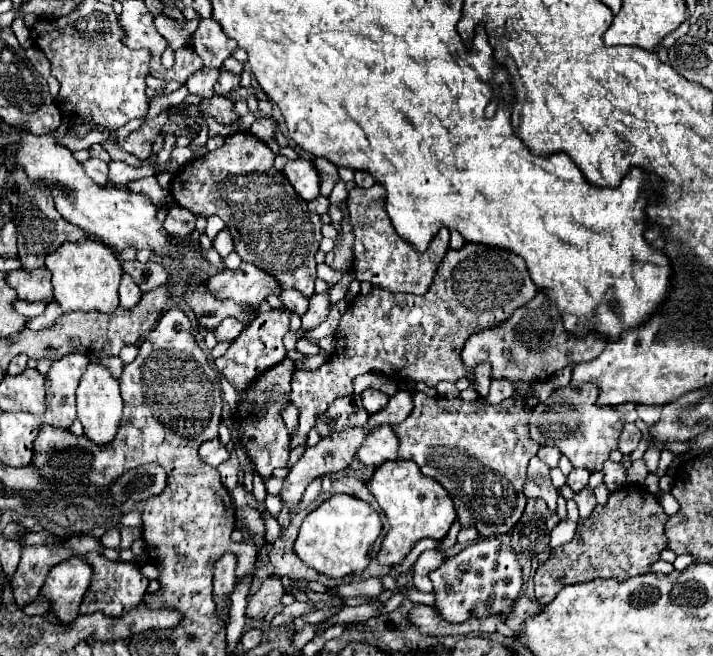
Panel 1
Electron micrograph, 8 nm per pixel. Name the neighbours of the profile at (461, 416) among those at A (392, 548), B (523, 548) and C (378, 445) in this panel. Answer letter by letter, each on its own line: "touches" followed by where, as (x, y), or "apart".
A: touches (435, 480)
B: touches (519, 517)
C: touches (399, 440)

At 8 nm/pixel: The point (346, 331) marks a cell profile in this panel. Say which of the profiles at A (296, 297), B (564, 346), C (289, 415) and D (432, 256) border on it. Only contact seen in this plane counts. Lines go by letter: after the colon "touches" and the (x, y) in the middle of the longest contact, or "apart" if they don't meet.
A: apart
B: touches (484, 330)
C: touches (298, 415)
D: touches (411, 293)

